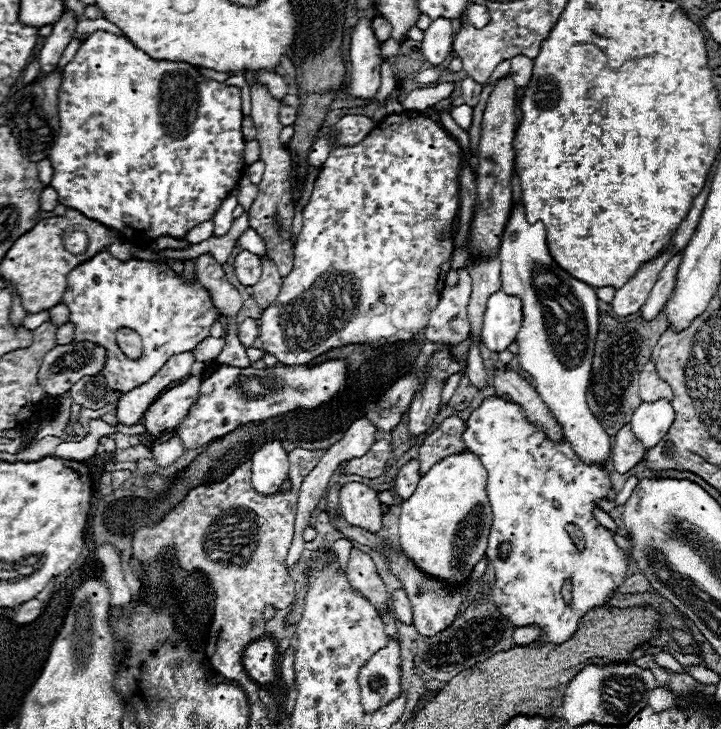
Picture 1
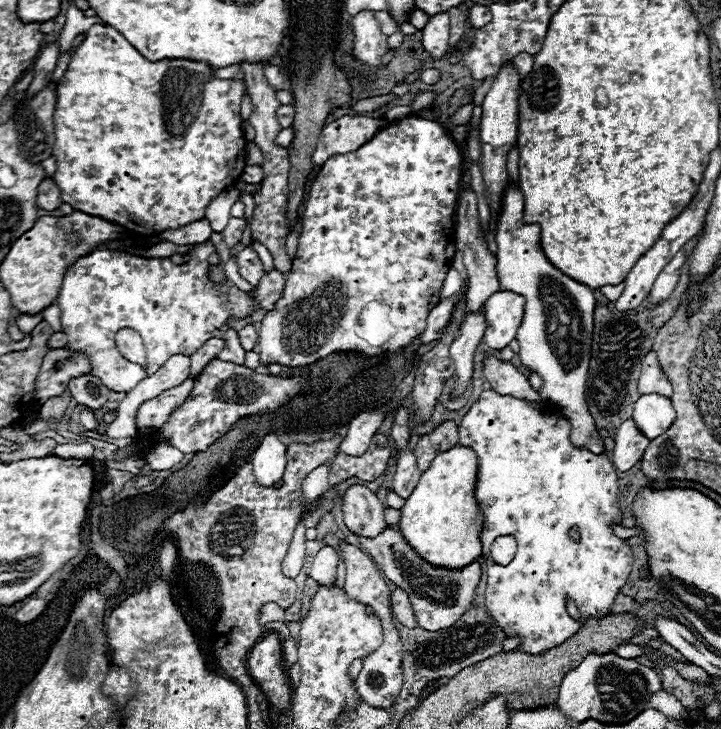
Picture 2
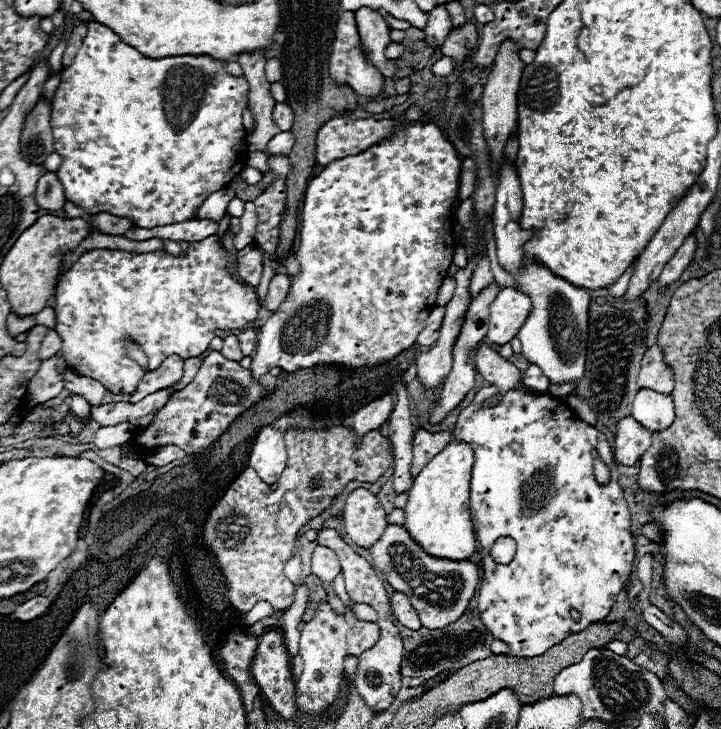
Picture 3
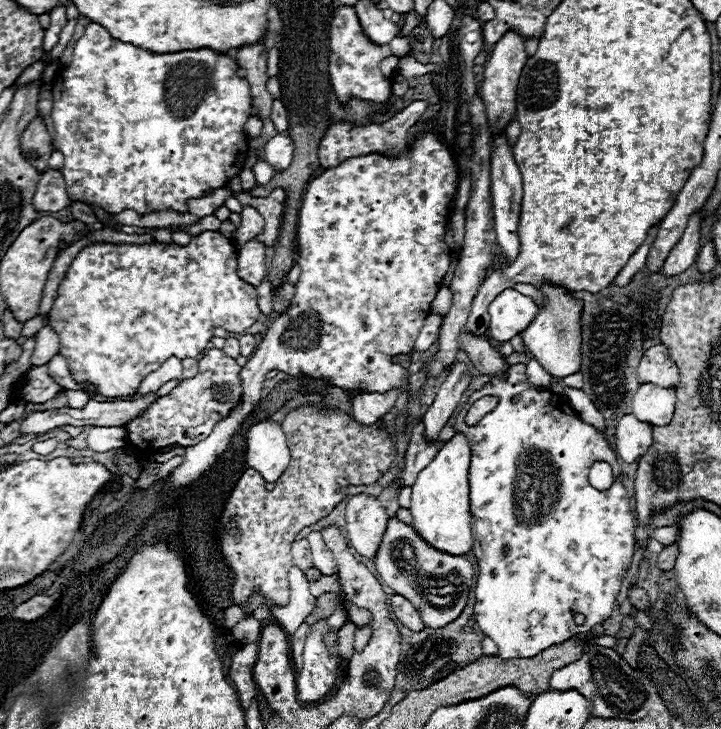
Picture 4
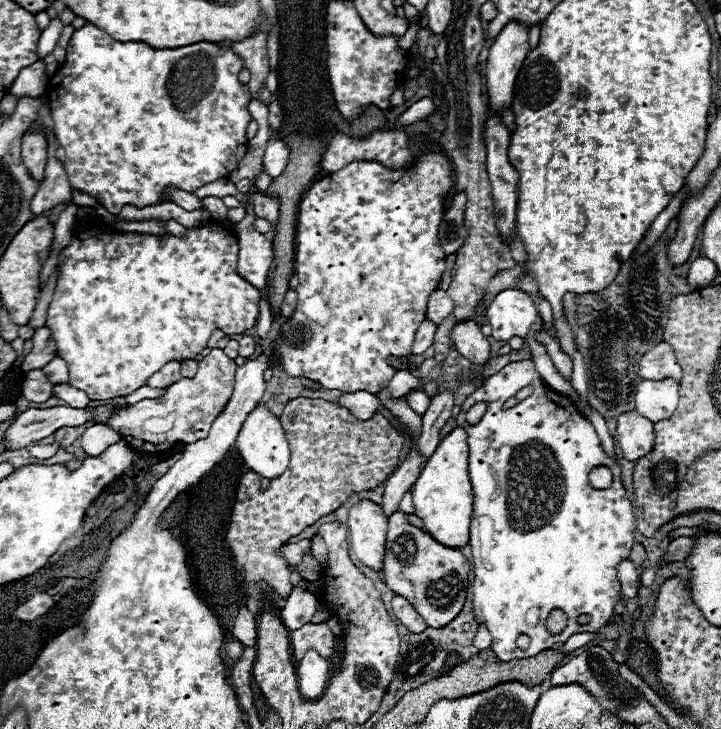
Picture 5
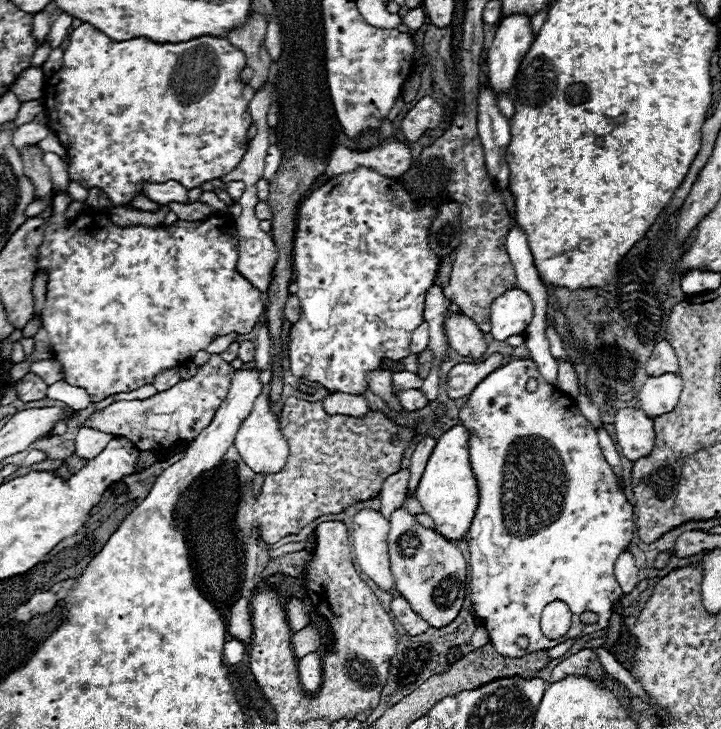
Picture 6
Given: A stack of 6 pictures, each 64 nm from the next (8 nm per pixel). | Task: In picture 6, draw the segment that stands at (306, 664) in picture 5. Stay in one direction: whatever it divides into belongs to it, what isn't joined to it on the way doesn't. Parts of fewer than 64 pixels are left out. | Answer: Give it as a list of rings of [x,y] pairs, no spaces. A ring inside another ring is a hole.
[[[310,652],[304,658],[298,660],[298,676],[300,676],[300,686],[308,694],[316,694],[322,684],[322,660],[320,654]]]

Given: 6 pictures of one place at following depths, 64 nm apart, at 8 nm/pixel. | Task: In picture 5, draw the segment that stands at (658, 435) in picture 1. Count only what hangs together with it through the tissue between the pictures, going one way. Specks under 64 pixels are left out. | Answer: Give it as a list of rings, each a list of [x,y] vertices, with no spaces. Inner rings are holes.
[[[644,380],[636,390],[636,412],[650,422],[670,418],[678,404],[678,382],[676,380]]]

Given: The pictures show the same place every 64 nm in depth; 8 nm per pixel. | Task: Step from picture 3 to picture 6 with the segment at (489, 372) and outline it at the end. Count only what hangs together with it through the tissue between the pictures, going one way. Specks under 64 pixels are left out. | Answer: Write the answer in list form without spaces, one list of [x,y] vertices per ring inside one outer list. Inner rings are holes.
[[[448,314],[444,326],[450,348],[454,348],[460,356],[468,356],[468,358],[484,356],[488,346],[484,340],[484,332],[478,328],[474,320],[462,314]]]

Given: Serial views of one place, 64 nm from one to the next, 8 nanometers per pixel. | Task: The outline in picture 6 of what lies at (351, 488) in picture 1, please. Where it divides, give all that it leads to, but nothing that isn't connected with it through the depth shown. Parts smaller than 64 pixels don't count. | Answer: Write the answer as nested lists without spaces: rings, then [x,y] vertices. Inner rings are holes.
[[[362,508],[352,516],[350,540],[358,566],[370,576],[382,590],[394,590],[388,560],[388,528],[390,522],[372,508]]]

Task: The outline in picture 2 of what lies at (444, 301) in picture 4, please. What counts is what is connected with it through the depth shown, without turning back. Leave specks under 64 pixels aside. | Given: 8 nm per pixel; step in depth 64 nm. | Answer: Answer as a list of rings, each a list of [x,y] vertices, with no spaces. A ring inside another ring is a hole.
[[[450,268],[448,274],[446,274],[446,278],[444,278],[444,286],[442,286],[442,290],[440,290],[440,296],[442,296],[442,298],[452,296],[454,292],[460,290],[460,284],[462,284],[460,274],[458,274],[454,268]]]

